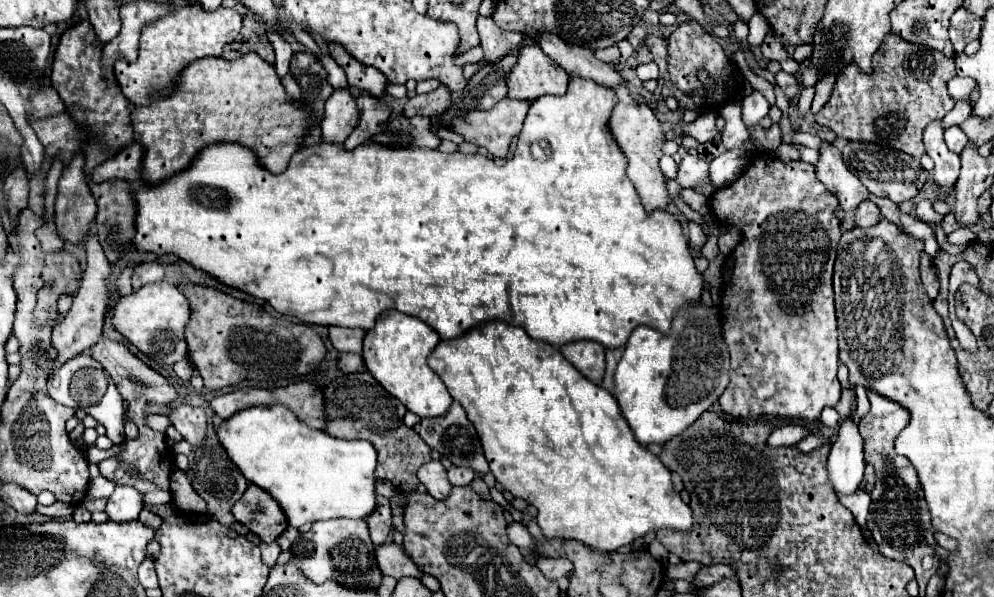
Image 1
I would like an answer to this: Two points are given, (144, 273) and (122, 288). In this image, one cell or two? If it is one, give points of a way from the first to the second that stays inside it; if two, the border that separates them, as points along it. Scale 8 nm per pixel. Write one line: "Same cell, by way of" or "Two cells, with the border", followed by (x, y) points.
Two cells, with the border (134, 291), (132, 289), (131, 278), (133, 270), (135, 269), (135, 265)

